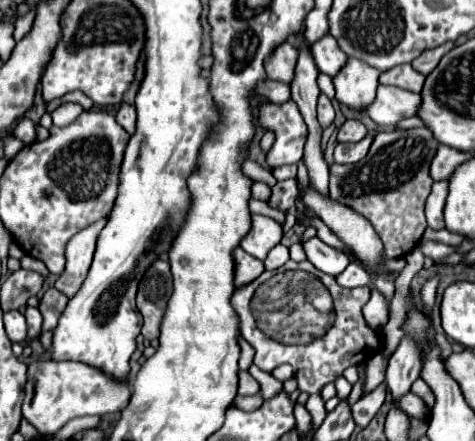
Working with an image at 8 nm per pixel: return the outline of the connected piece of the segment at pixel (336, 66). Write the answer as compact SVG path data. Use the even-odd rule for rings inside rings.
M326 34L322 40L312 44L310 50L312 50L318 70L332 78L338 74L338 70L344 66L344 62L348 62L348 56L336 46L336 40L330 34Z

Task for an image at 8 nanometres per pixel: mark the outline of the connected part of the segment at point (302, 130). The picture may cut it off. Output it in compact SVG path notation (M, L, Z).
M264 102L258 108L258 124L276 136L272 150L266 156L270 168L296 164L302 158L308 128L304 126L304 118L300 118L300 110L296 110L296 102Z

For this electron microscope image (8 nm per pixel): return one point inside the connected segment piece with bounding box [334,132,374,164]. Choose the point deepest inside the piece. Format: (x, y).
(345, 153)

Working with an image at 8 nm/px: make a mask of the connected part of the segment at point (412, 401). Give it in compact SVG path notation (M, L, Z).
M406 394L406 396L400 400L400 406L402 406L402 410L404 410L408 416L412 416L412 418L418 418L418 420L422 420L422 422L428 422L428 420L430 420L430 410L428 410L426 402L422 402L422 398L416 396L416 394Z

